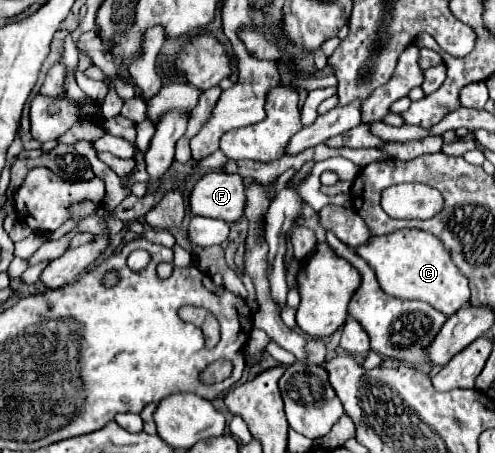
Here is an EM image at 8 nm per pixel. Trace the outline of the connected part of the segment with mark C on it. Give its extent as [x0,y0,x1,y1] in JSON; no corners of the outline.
[357,229,471,315]

